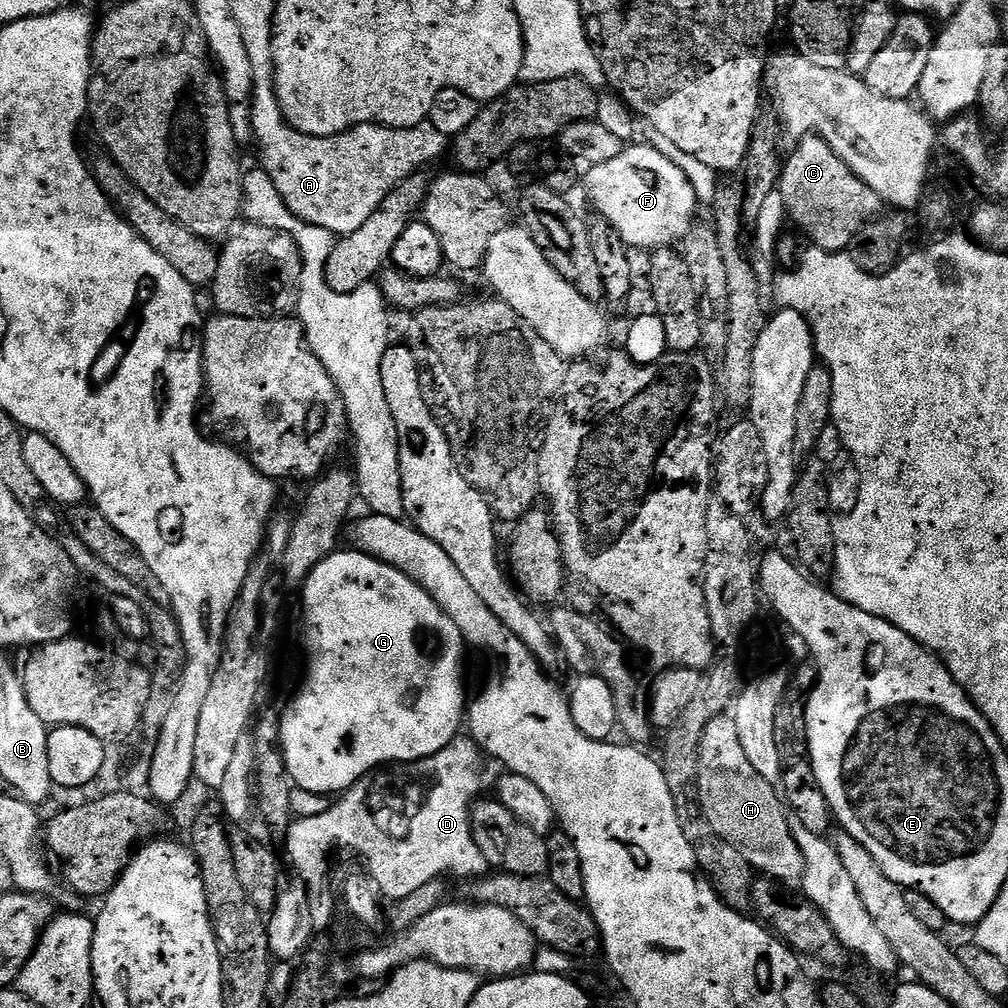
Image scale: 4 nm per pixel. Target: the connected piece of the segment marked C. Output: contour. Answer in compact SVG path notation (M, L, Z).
M807 135L799 137L796 149L792 152L792 157L785 159L780 173L779 194L784 199L786 216L789 221L792 220L812 239L811 243L817 248L827 252L844 252L851 249L853 240L863 228L876 219L882 212L882 201L878 194L862 182L846 166L842 160L820 136Z

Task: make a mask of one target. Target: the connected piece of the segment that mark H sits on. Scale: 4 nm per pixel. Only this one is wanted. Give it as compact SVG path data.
M725 714L714 718L702 734L696 786L700 811L704 819L708 821L708 825L733 850L740 853L741 858L753 870L777 882L792 882L788 880L796 882L801 879L804 873L804 858L794 840L794 834L791 833L789 809L774 785L766 782L766 779L762 778L753 766L750 766L750 761L746 758L745 751L742 750L741 739L738 738L738 726L735 725L731 715Z

